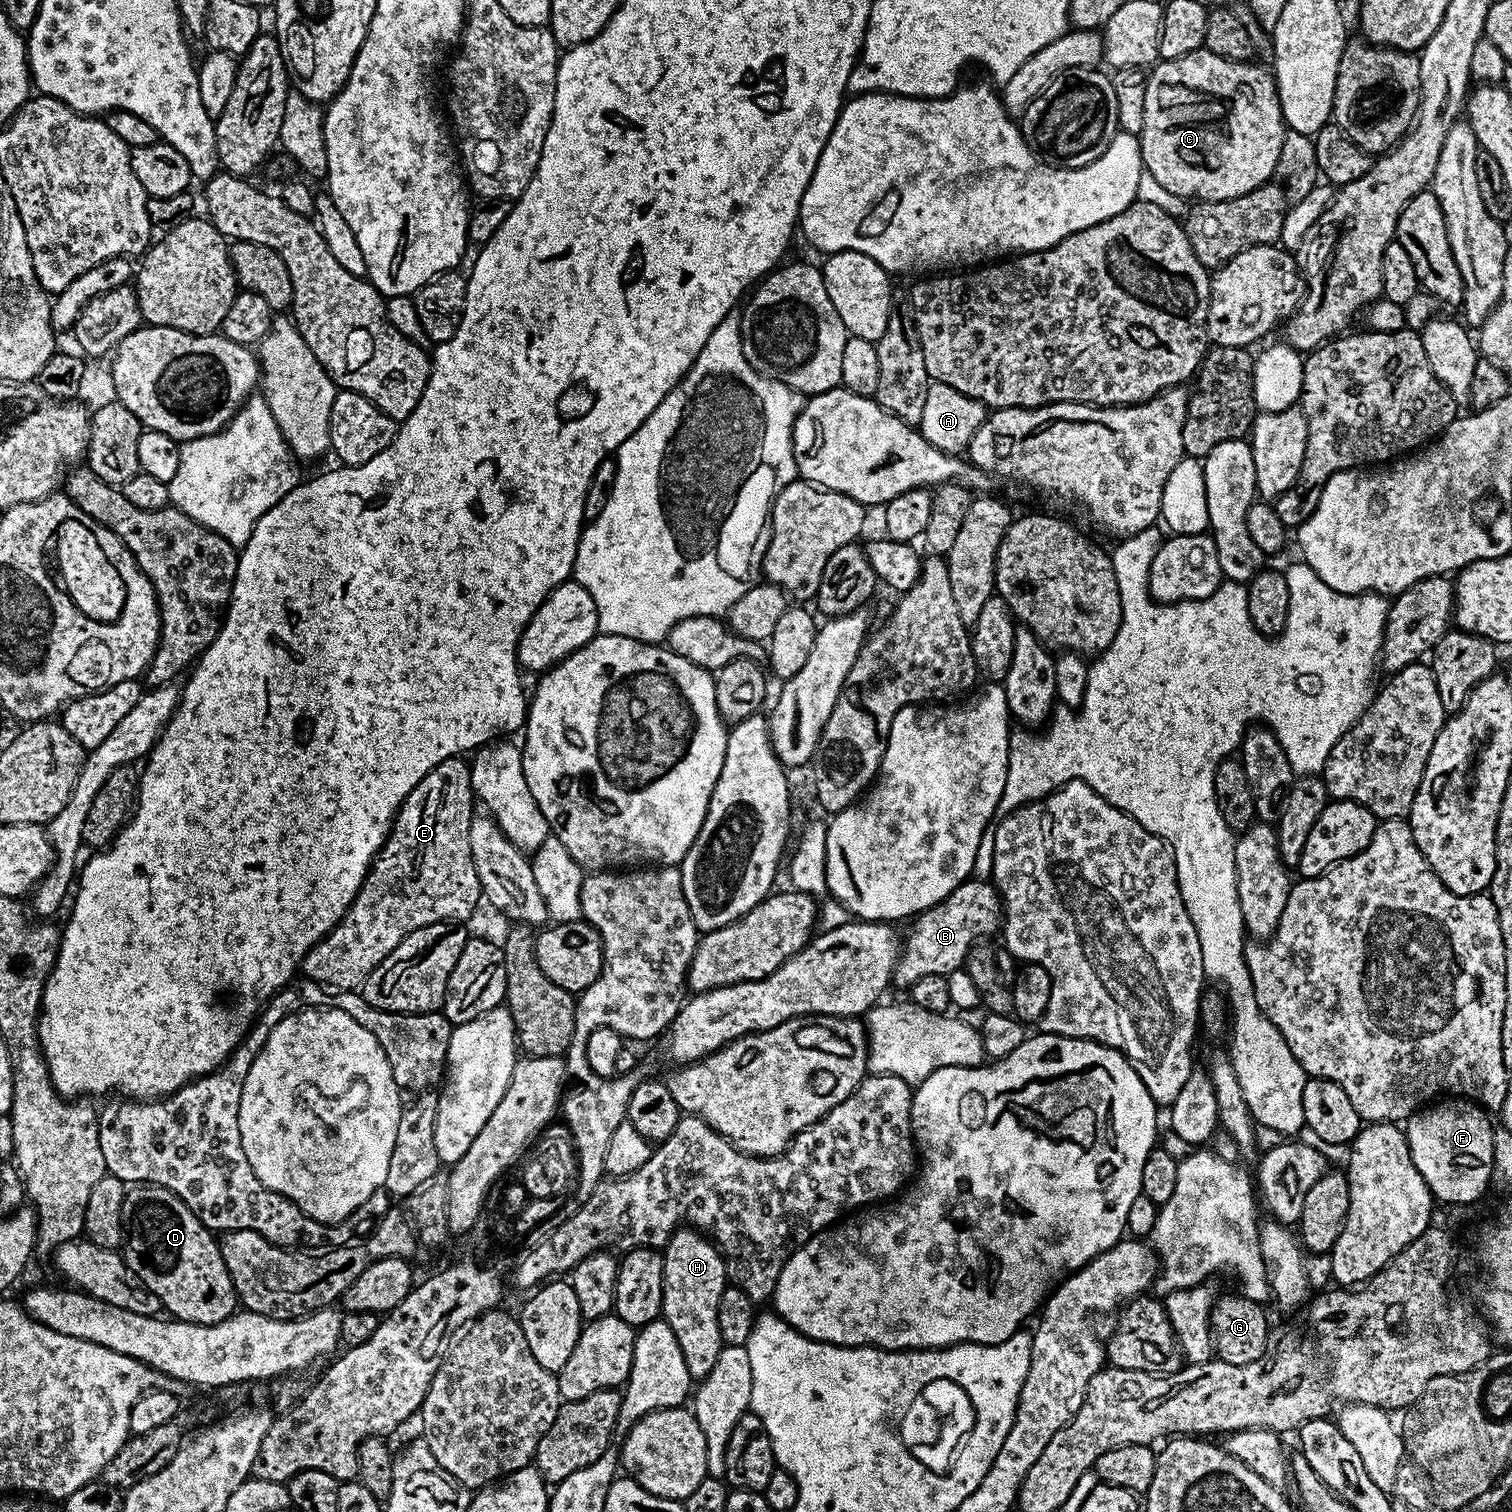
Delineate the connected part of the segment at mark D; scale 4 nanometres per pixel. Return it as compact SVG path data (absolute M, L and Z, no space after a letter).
M132 1186L124 1193L122 1218L126 1225L126 1239L122 1244L122 1255L125 1265L141 1287L148 1289L161 1300L163 1311L167 1313L169 1317L177 1320L185 1320L191 1324L217 1324L236 1313L238 1310L238 1297L236 1295L236 1287L232 1285L232 1279L228 1273L228 1262L225 1253L220 1251L220 1245L212 1229L207 1228L207 1226L188 1209L186 1202L182 1202L173 1192L165 1188L157 1188L155 1186Z

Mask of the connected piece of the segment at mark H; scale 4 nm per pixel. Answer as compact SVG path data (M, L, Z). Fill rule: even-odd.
M680 1226L662 1249L664 1257L664 1290L660 1311L662 1319L677 1335L693 1381L699 1382L718 1362L718 1354L725 1348L718 1326L718 1304L724 1289L729 1287L728 1266L724 1254L703 1231Z

